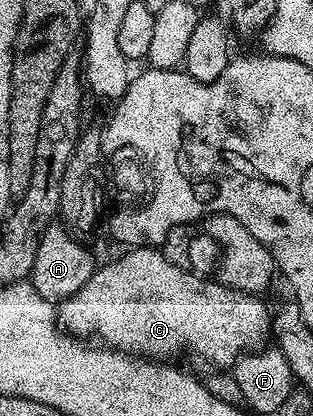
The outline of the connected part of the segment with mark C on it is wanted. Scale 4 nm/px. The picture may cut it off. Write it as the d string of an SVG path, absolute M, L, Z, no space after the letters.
M131 248L126 251L124 258L119 258L116 262L111 262L108 266L100 265L95 271L95 275L89 279L84 286L75 294L70 294L63 302L57 306L57 321L69 334L74 334L80 339L87 340L92 336L90 334L99 334L98 341L106 344L116 350L124 350L127 354L134 354L144 360L171 360L178 350L184 350L187 354L192 354L195 358L200 358L203 362L208 362L211 368L231 368L245 354L264 349L268 345L269 339L272 337L272 319L273 310L269 305L266 306L262 301L262 297L246 294L240 290L234 290L223 285L218 280L210 282L207 278L198 278L195 274L190 274L190 269L178 266L177 264L169 264L169 260L165 260L162 249L159 248Z

